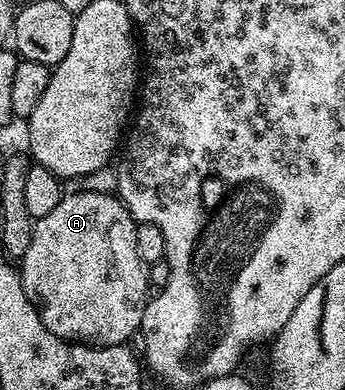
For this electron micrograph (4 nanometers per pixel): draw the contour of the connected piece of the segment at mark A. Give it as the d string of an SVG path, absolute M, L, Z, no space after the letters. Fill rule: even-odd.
M72 193L61 196L50 215L35 218L30 247L19 262L20 282L34 303L42 323L64 341L82 345L122 345L137 336L144 308L150 300L148 266L138 255L137 222L119 196L108 193Z

